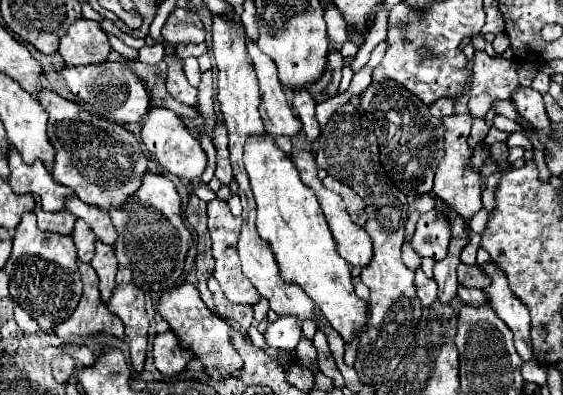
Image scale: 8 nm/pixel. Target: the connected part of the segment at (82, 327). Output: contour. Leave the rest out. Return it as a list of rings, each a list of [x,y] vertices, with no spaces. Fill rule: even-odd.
[[[81,261],[77,265],[83,279],[83,297],[71,319],[67,319],[55,329],[55,335],[63,343],[69,343],[75,337],[91,337],[95,333],[109,333],[113,337],[125,339],[123,321],[115,313],[111,313],[99,297],[99,279],[93,267]]]

